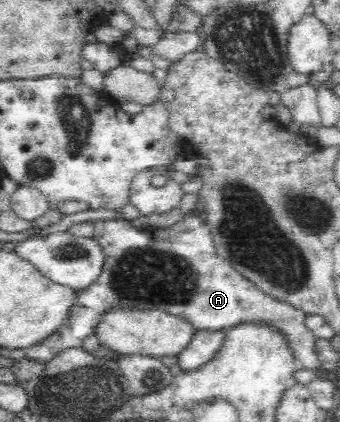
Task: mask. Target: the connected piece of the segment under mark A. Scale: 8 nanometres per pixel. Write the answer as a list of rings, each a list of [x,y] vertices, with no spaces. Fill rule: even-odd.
[[[197,212],[187,213],[169,227],[137,228],[127,219],[105,219],[93,223],[95,240],[105,253],[106,263],[95,283],[77,293],[69,317],[41,343],[25,348],[27,358],[49,361],[57,352],[82,347],[83,339],[96,335],[99,321],[111,309],[157,309],[191,322],[198,330],[228,330],[252,323],[278,331],[287,342],[299,367],[319,371],[314,341],[304,324],[306,313],[263,293],[219,257],[215,240]]]

